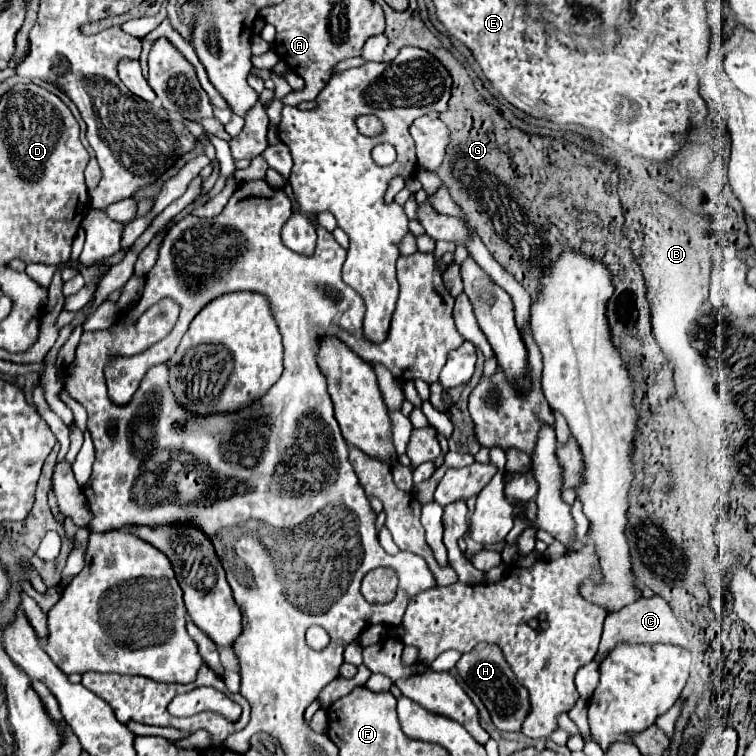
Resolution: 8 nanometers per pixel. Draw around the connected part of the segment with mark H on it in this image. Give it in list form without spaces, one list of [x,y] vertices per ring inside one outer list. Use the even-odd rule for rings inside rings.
[[[478,644],[470,654],[462,654],[462,658],[456,664],[458,674],[462,680],[480,696],[486,710],[490,712],[490,718],[498,730],[516,732],[522,728],[522,722],[526,720],[530,712],[530,700],[528,690],[516,680],[512,668],[504,660],[504,654],[494,644]]]

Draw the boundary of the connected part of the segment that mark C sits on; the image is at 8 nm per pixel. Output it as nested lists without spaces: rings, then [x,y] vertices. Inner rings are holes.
[[[660,596],[642,598],[642,600],[622,608],[622,612],[608,614],[606,622],[604,622],[604,634],[600,640],[600,648],[598,648],[598,654],[594,660],[600,662],[602,658],[606,658],[606,654],[614,648],[616,642],[650,642],[650,644],[662,642],[662,644],[676,644],[676,646],[688,648],[688,636],[686,636],[682,624],[674,616],[668,602]]]

